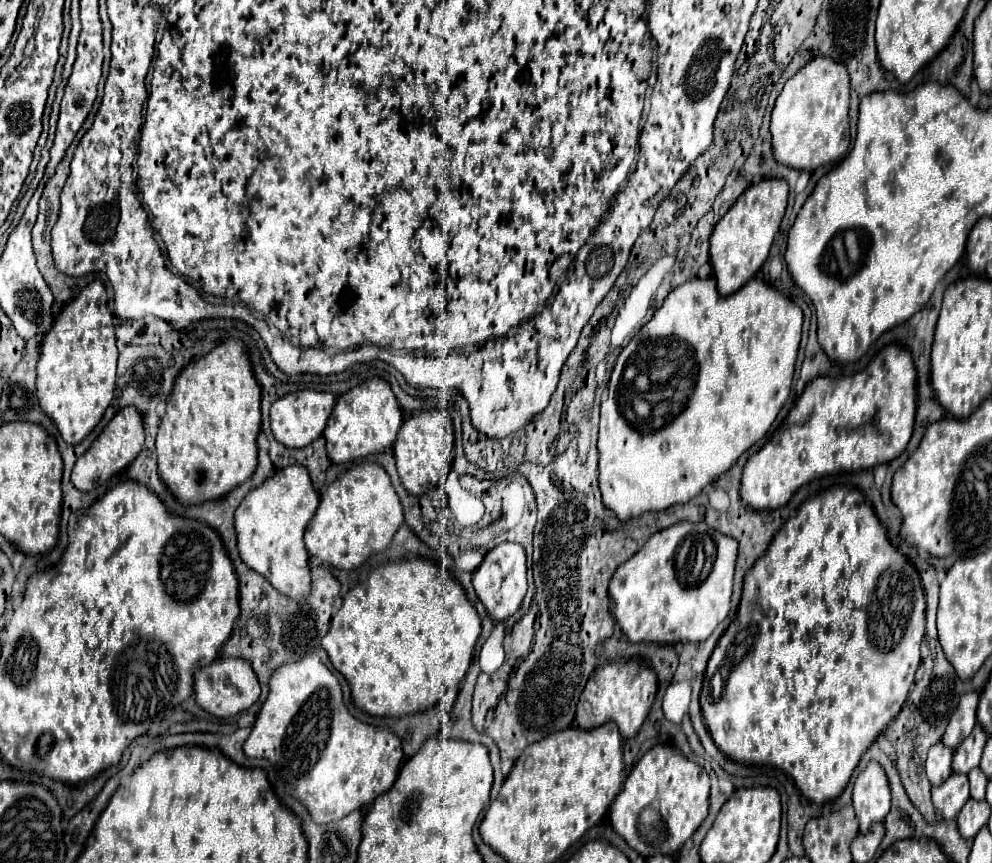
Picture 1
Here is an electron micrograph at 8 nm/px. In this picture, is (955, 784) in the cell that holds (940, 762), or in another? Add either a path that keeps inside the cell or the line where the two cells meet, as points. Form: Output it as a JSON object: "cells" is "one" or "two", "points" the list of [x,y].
{"cells":"two","points":[[933,786],[938,786],[942,783],[945,783],[945,780],[948,779],[950,775],[953,774]]}

